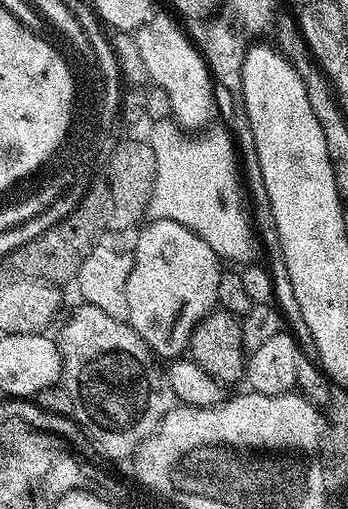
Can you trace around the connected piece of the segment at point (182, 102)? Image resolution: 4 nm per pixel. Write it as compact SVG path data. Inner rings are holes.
M153 16L148 24L135 30L134 38L141 53L143 72L152 76L151 84L155 88L166 91L172 108L171 120L181 130L203 130L203 125L212 117L212 75L208 71L208 64L204 62L204 56L196 50L188 34L171 16L168 17Z

